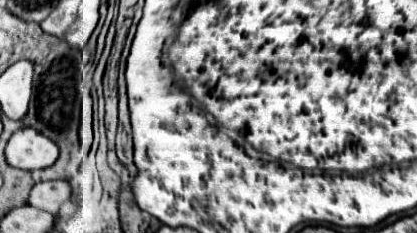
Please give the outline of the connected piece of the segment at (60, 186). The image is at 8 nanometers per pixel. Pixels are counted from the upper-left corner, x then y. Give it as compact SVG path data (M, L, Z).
M42 181L32 187L28 195L28 205L56 215L60 205L68 201L70 195L72 195L72 187L68 181Z

